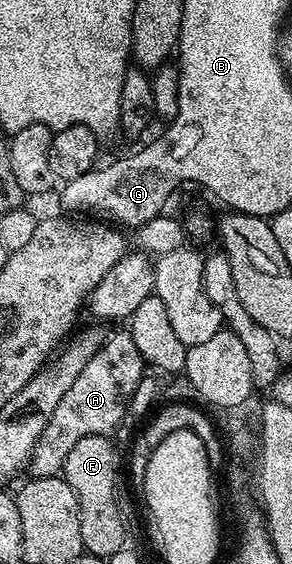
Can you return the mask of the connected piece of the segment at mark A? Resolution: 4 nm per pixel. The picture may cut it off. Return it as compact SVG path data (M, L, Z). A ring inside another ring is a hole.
M120 331L107 338L101 345L99 351L82 367L78 379L70 386L70 391L62 395L62 403L54 407L54 415L50 415L50 423L46 423L46 431L38 439L36 449L32 453L30 462L30 473L32 477L54 477L63 470L66 463L66 455L70 455L70 450L74 448L74 443L78 439L86 439L90 435L102 435L107 437L115 434L121 428L121 421L129 412L129 401L139 385L139 381L146 375L146 366L142 355L138 355L138 347L134 344L134 339L126 331Z

